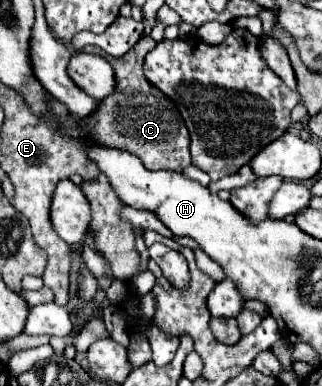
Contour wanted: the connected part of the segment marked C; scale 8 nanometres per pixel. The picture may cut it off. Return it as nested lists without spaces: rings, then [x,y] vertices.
[[[142,34],[142,38],[128,54],[124,54],[122,58],[112,58],[116,90],[110,96],[106,96],[90,116],[78,118],[78,120],[86,124],[84,126],[88,128],[86,134],[90,134],[86,138],[90,138],[92,144],[98,144],[102,148],[126,150],[138,156],[148,170],[182,172],[186,166],[192,164],[188,128],[176,104],[158,88],[154,88],[144,78],[144,72],[142,72],[144,56],[154,46],[156,46],[156,40],[152,40],[148,34]]]

